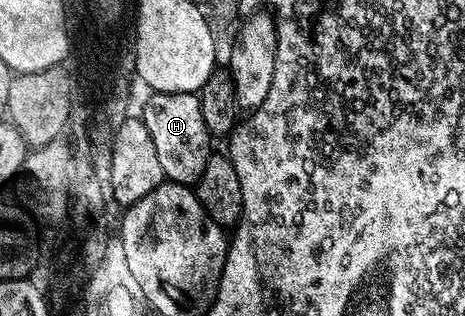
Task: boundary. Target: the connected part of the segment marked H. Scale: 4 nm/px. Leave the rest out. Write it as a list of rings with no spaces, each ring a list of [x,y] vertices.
[[[153,92],[146,102],[143,121],[146,130],[150,130],[150,138],[154,138],[154,150],[158,154],[158,163],[164,171],[165,181],[185,186],[195,185],[200,179],[202,170],[206,170],[208,157],[214,152],[212,148],[214,137],[202,119],[199,95],[195,92]]]

